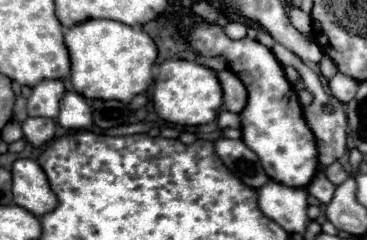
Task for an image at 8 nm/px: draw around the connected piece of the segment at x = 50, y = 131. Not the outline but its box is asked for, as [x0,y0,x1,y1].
[22,118,56,148]

